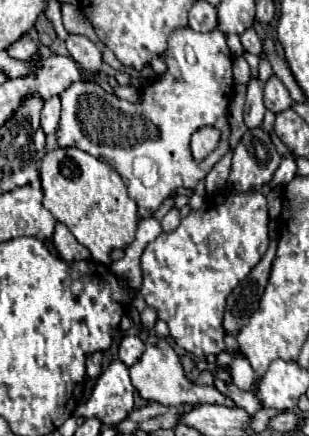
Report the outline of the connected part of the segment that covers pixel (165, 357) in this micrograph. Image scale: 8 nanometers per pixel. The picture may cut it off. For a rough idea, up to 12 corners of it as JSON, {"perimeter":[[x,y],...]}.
{"perimeter":[[158,336],[130,366],[144,400],[164,406],[234,402],[192,384],[178,354]]}

